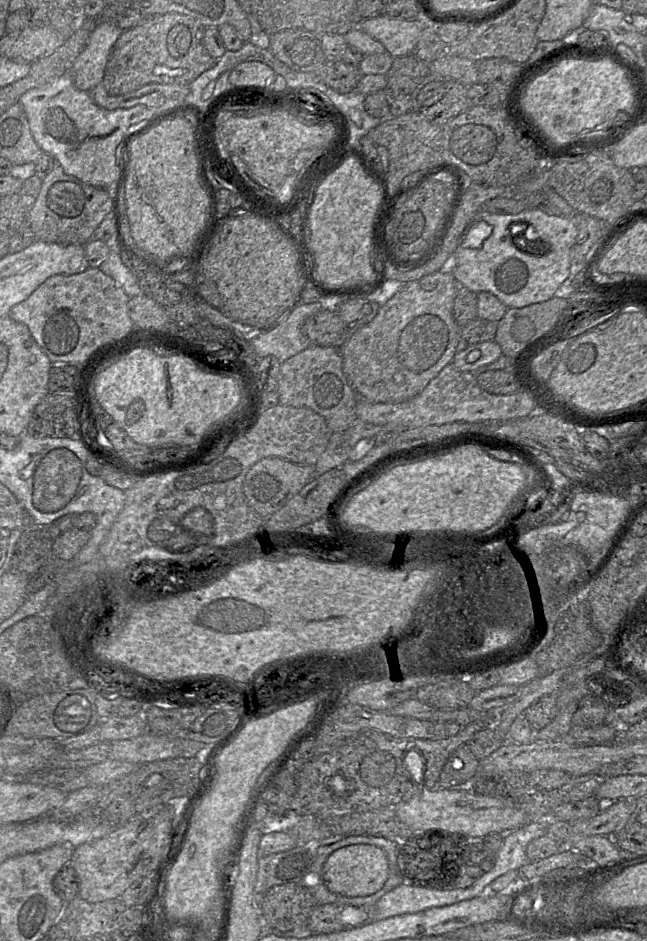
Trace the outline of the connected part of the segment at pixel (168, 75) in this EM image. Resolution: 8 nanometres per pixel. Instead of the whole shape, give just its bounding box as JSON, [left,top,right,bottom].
[102,13,217,96]

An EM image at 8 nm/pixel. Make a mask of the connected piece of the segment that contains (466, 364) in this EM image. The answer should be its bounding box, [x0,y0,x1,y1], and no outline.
[452,341,501,372]

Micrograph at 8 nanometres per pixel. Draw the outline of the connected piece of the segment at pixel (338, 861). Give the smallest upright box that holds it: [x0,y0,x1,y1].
[321,844,389,897]

